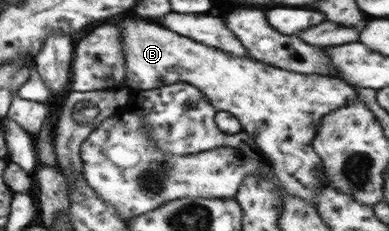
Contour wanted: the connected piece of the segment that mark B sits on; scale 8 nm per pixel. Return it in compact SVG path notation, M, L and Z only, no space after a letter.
M126 19L120 21L120 27L124 29L124 51L126 51L125 87L132 92L156 89L157 86L178 82L186 82L197 87L208 97L217 111L227 111L236 117L243 131L252 137L267 157L268 165L271 166L273 174L278 178L285 192L316 207L315 195L326 186L326 183L317 176L317 167L321 167L323 161L315 152L313 141L325 115L357 100L357 93L352 85L340 77L289 72L248 56L236 57L221 49L192 41L188 37L180 37L178 33L164 29L160 25Z

